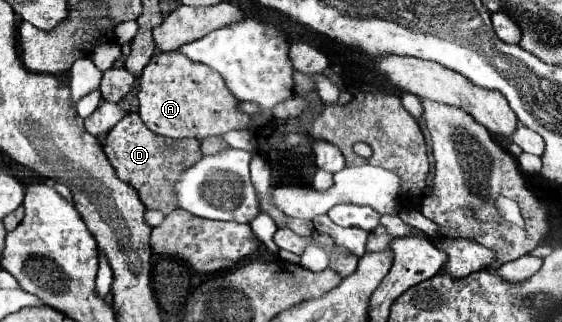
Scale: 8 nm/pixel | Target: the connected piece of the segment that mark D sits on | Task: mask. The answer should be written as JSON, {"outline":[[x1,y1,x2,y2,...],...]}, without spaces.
{"outline":[[135,112,127,114,123,120,119,120,119,124,109,132,109,138,107,138,103,150,109,158,109,162,113,164,117,176,139,192,139,198,145,204,145,208,151,208,151,210,155,208,155,210,161,210,163,214,169,214,179,208,179,204,175,204,175,192,173,192,179,172,183,172,183,168,189,168,191,164,199,162,199,158,203,156,201,148,199,148,199,140,163,138,163,136,151,132,141,122,139,114,135,114]]}

